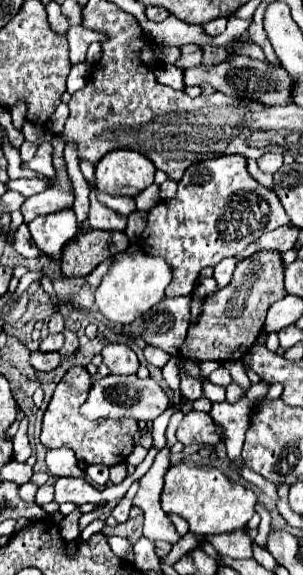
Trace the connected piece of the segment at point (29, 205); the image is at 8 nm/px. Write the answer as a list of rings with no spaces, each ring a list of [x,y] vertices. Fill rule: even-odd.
[[[58,134],[58,138],[54,138],[50,142],[54,146],[54,156],[52,156],[52,162],[54,162],[54,168],[56,168],[54,186],[44,190],[42,194],[36,194],[36,196],[28,198],[22,204],[22,214],[24,214],[26,224],[30,220],[34,220],[36,216],[66,210],[66,208],[72,208],[72,204],[74,204],[74,188],[72,188],[72,184],[70,184],[70,180],[66,176],[66,168],[64,168],[66,164],[64,164],[64,158],[62,158],[64,140]]]

